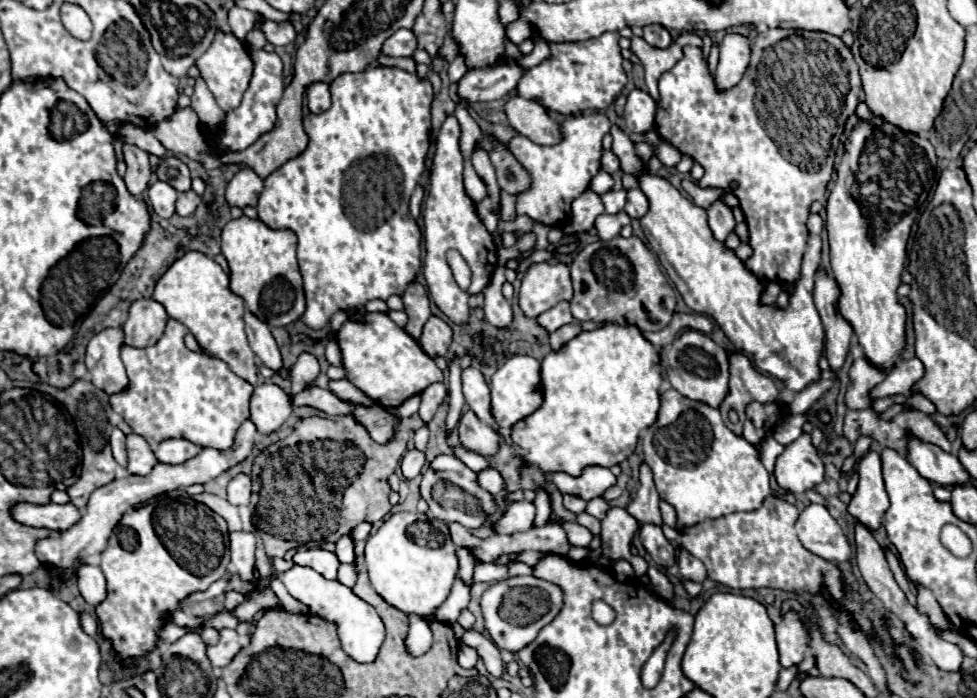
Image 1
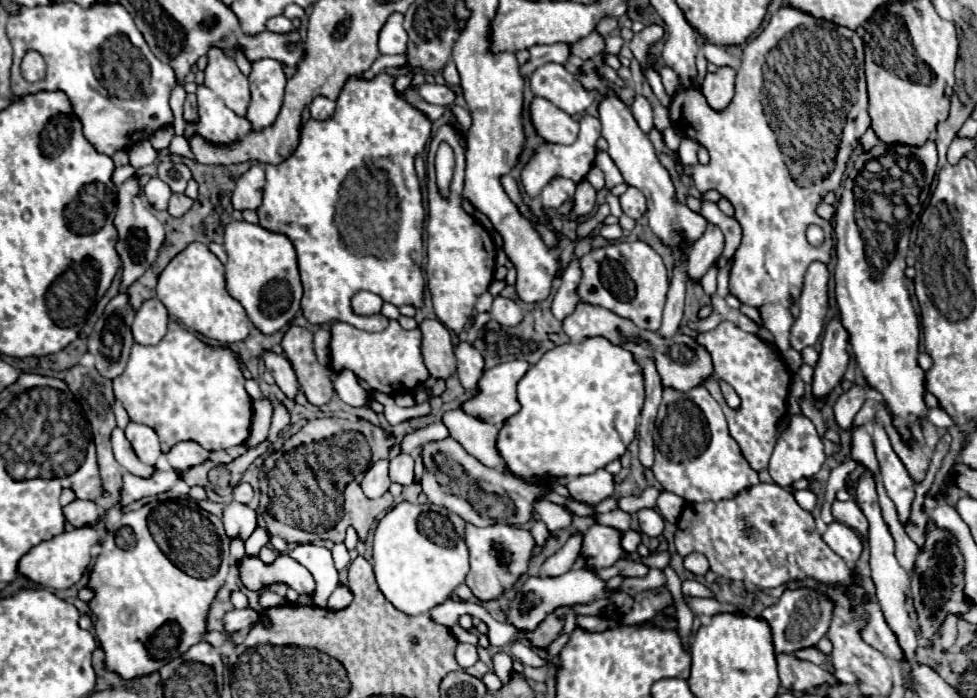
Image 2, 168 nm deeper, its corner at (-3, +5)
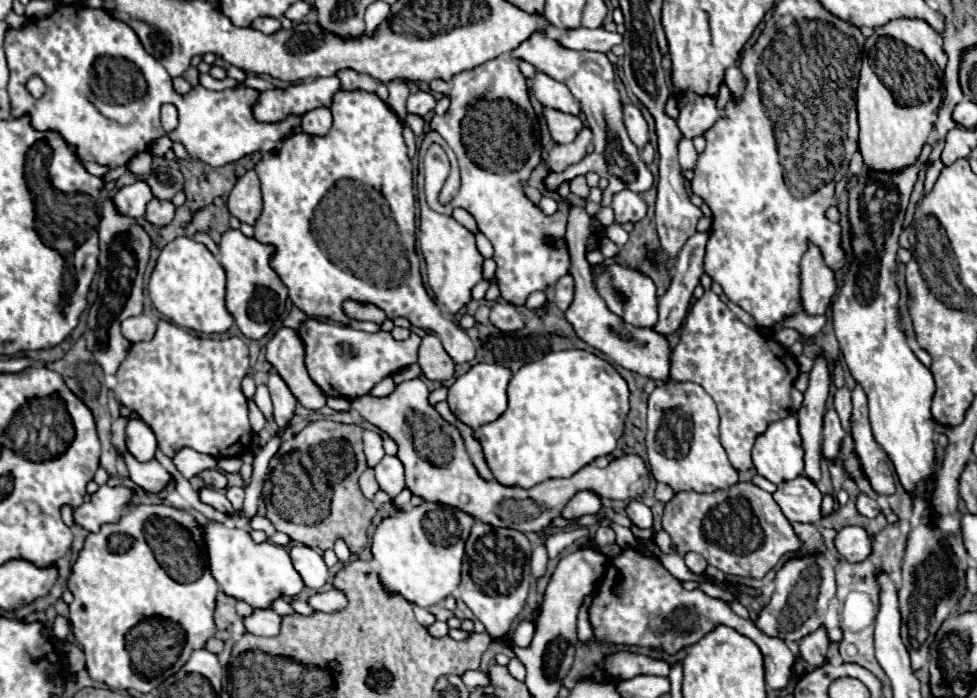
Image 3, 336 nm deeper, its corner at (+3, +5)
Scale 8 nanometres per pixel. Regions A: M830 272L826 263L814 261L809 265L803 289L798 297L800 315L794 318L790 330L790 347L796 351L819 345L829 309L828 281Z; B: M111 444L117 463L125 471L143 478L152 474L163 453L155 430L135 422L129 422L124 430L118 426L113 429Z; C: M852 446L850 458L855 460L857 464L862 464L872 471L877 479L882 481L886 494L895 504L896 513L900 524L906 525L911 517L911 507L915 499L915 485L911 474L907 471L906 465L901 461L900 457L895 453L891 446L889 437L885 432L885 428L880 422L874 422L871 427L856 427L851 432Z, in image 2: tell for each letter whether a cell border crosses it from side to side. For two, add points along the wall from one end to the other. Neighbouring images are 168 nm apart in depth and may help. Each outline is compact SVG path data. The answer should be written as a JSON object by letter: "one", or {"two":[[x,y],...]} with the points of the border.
{"A":"one","B":{"two":[[124,430],[124,436],[134,453],[145,464],[154,467]]},"C":{"two":[[871,427],[871,438],[879,472],[877,477]]}}

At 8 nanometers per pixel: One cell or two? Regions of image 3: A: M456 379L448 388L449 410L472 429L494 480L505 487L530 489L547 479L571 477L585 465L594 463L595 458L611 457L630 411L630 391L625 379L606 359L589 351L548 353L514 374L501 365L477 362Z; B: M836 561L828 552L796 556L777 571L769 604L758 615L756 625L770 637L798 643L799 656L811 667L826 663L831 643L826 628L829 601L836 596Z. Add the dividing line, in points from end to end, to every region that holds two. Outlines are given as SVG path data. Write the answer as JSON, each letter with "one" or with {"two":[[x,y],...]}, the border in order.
{"A":{"two":[[512,374],[506,387],[507,403],[503,412],[493,420],[485,422],[472,430]]},"B":{"two":[[825,625],[808,632],[797,642]]}}

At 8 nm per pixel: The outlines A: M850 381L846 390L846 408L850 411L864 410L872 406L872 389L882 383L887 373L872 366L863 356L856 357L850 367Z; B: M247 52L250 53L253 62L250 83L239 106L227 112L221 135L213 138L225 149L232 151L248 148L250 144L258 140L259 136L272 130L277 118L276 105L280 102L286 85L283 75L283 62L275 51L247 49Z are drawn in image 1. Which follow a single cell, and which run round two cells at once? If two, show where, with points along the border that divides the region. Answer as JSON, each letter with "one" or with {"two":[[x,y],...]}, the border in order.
{"A":"one","B":"one"}

